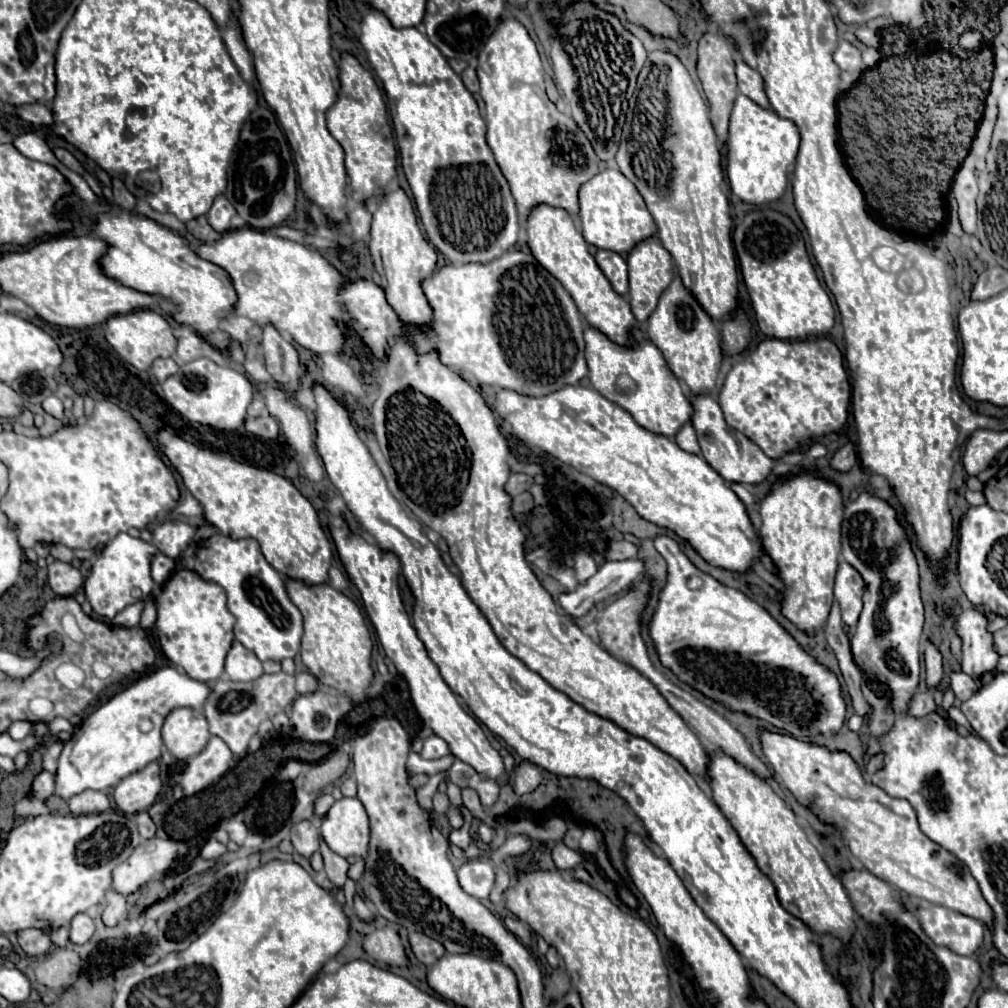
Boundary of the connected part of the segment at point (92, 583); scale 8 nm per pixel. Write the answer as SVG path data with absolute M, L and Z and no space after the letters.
M118 533L96 557L90 575L84 583L84 593L86 599L90 601L92 609L106 619L114 619L122 609L126 609L128 605L134 605L138 601L148 601L152 595L152 587L154 581L150 577L150 561L156 553L156 547L130 537L128 533Z

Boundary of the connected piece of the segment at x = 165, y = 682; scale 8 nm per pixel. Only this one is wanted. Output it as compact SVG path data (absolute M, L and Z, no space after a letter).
M164 667L142 677L122 693L114 695L92 715L88 715L76 727L70 741L64 743L54 775L56 795L68 801L70 797L84 793L86 789L106 791L130 773L136 773L148 763L156 761L162 751L160 731L166 715L176 707L200 709L208 693L210 687L206 683L190 679L176 667Z

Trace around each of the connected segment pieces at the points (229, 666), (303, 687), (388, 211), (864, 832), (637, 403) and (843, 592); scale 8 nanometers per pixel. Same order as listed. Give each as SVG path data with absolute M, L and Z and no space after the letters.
M236 641L226 655L226 675L232 681L244 683L244 681L254 681L262 673L264 671L262 671L262 663L258 661L258 657Z
M298 673L298 675L296 675L296 689L298 689L300 693L310 693L310 691L314 691L314 689L316 689L314 677L312 677L310 673Z
M394 189L384 193L378 201L372 231L370 231L370 255L374 253L374 267L380 275L380 287L384 289L388 305L398 315L398 321L404 327L426 331L434 325L432 307L422 291L424 277L430 277L436 269L436 249L426 241L422 231L418 229L418 221L414 215L414 207L402 189Z
M762 731L762 747L784 787L822 821L836 823L836 827L842 829L850 851L872 875L912 897L950 907L992 925L992 909L984 901L968 867L918 829L916 811L908 801L894 799L880 787L866 783L848 753L832 753L820 745L772 731Z
M586 327L586 361L588 361L588 377L592 387L604 395L606 399L614 401L622 409L626 409L638 425L644 429L674 439L678 431L692 419L692 403L690 397L684 393L680 381L670 373L662 353L656 345L652 345L642 331L634 333L638 337L638 347L626 349L612 343L600 331Z
M842 561L842 563L838 565L834 595L836 595L836 601L840 603L842 621L848 623L850 627L856 627L858 617L860 617L860 609L862 609L864 579L862 579L860 573L856 573L856 569L852 569L852 565L848 565L846 561Z

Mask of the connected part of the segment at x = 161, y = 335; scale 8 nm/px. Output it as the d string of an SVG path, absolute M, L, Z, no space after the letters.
M138 309L126 315L110 317L106 323L106 341L114 347L114 351L124 361L128 361L130 365L134 365L140 371L146 371L154 359L172 357L176 351L176 337L172 335L172 327L168 325L168 321L162 315L150 309Z

